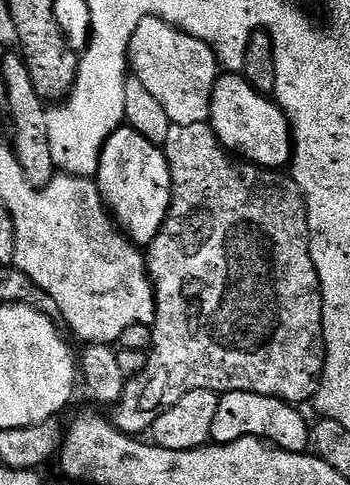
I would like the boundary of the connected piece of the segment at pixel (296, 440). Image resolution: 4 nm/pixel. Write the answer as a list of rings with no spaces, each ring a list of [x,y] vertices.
[[[223,392],[218,397],[216,418],[212,418],[210,440],[216,444],[231,444],[245,436],[265,437],[265,432],[279,432],[290,436],[288,447],[291,452],[306,452],[312,444],[312,428],[301,416],[299,409],[274,396],[252,394],[251,392]]]

